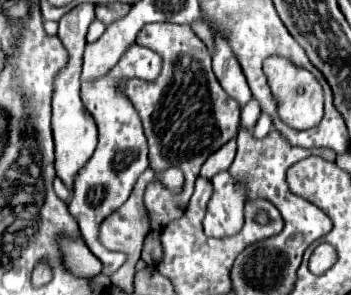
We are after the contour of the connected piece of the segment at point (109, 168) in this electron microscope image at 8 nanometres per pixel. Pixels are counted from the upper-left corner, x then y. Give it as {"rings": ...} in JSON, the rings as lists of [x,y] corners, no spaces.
{"rings":[[[132,44],[126,54],[120,58],[120,62],[100,80],[84,84],[82,86],[82,102],[86,110],[94,116],[98,126],[98,146],[94,150],[94,156],[88,160],[88,164],[78,172],[74,180],[72,200],[68,202],[68,210],[78,222],[84,242],[90,248],[90,252],[104,264],[104,274],[116,272],[124,262],[124,252],[110,252],[98,242],[98,226],[100,222],[110,216],[114,210],[118,210],[130,196],[138,176],[148,168],[148,146],[146,136],[142,130],[142,122],[132,108],[132,104],[116,90],[116,82],[124,78],[140,78],[140,80],[156,80],[160,74],[162,58],[138,44]]]}

